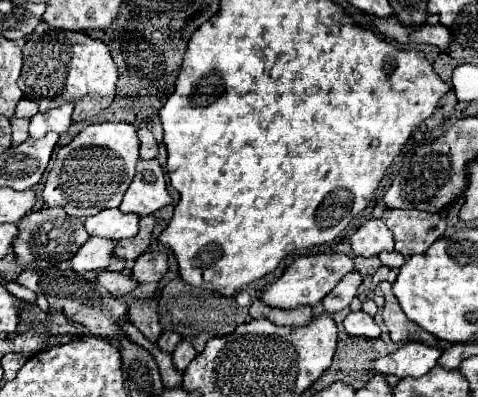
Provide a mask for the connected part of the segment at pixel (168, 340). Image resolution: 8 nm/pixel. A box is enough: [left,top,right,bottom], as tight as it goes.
[158,332,180,352]

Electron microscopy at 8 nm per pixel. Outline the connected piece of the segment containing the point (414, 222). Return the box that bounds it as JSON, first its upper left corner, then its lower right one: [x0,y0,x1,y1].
[386,210,446,256]

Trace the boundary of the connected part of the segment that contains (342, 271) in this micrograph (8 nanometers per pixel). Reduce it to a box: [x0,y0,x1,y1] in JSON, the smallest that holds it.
[262,252,354,308]

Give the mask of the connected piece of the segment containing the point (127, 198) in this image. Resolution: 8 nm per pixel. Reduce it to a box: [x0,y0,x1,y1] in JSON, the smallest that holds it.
[120,160,172,216]

